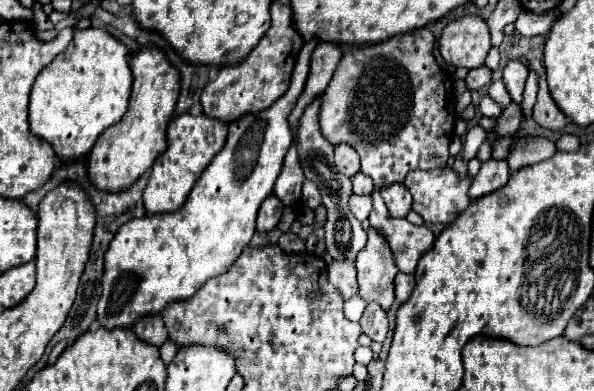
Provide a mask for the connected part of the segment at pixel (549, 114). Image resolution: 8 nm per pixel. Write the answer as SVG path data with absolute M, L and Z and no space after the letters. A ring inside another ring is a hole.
M531 58L531 68L539 74L539 98L533 108L533 118L539 126L545 126L551 130L561 130L567 124L567 116L561 112L561 108L551 98L551 92L547 88L547 80L545 80L545 66L541 60Z

